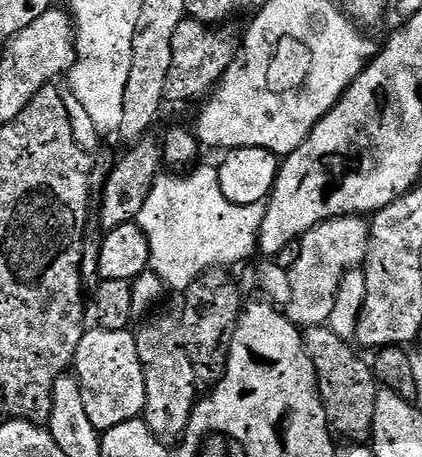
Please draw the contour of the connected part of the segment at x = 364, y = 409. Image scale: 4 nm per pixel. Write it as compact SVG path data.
M310 327L303 332L304 352L316 370L316 386L328 418L329 428L344 441L364 441L369 438L374 421L374 405L378 380L373 368L356 356L357 348L347 338L335 336L331 329Z

